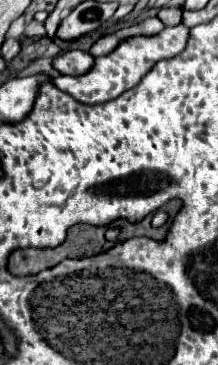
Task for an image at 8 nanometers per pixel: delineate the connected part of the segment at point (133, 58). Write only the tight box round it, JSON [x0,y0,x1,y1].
[54,23,190,105]

